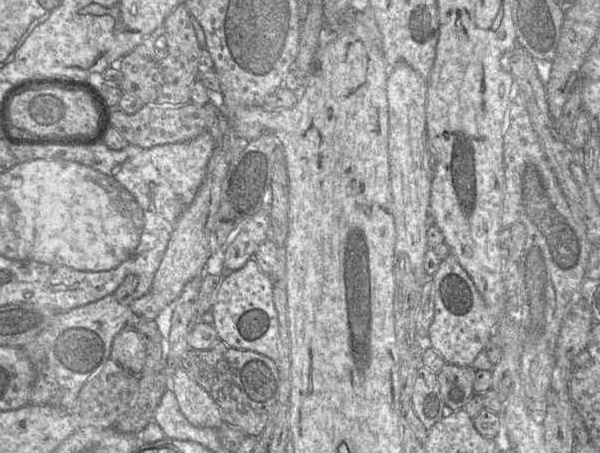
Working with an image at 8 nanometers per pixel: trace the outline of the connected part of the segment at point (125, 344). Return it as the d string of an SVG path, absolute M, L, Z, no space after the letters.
M126 326L113 339L110 359L139 376L144 366L145 347L134 328Z

